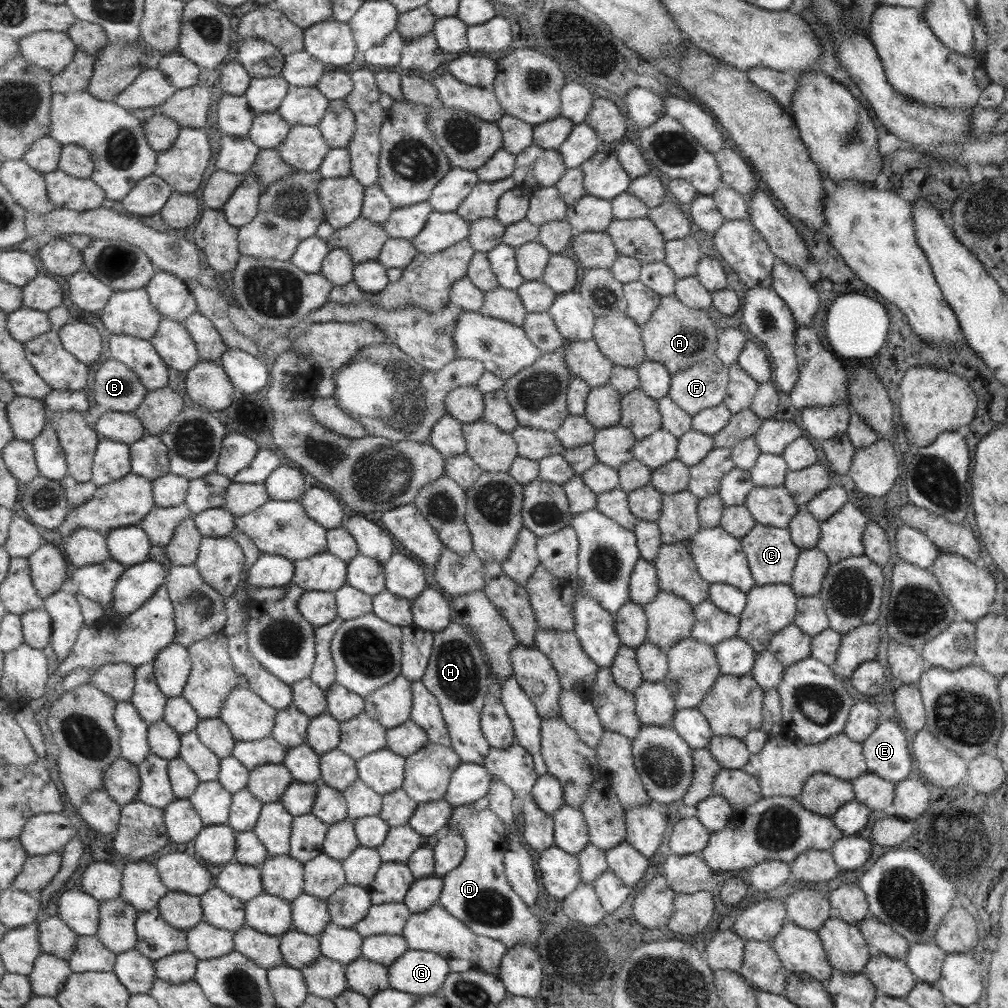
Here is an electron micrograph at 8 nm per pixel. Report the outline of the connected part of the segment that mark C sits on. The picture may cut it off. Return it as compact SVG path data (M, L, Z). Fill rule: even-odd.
M754 524L751 532L740 539L744 554L747 556L748 570L757 585L782 584L791 582L793 568L800 549L791 541L787 528L777 528Z

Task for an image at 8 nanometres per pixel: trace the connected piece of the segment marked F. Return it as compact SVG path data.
M710 358L673 374L668 394L683 410L695 416L700 410L719 405L727 386L727 367Z

